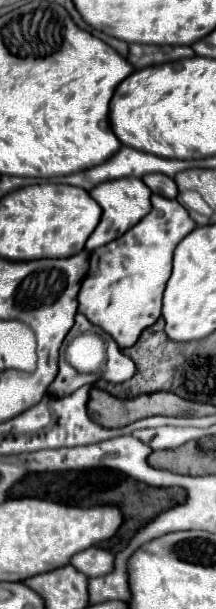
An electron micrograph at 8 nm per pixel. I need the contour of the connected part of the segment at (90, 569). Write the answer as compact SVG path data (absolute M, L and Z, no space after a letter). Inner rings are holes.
M88 548L72 558L72 566L84 572L88 578L104 576L114 570L114 554L102 548Z

